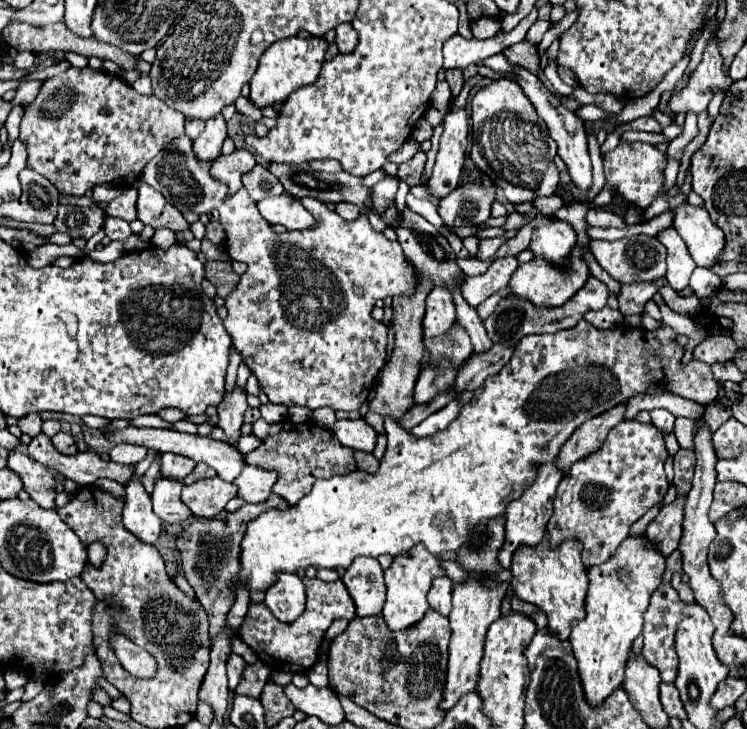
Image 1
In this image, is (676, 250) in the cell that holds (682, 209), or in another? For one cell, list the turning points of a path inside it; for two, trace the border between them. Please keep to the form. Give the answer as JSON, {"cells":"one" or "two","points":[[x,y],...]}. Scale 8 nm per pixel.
{"cells":"two","points":[[672,227],[677,230],[679,236],[685,241],[696,267]]}

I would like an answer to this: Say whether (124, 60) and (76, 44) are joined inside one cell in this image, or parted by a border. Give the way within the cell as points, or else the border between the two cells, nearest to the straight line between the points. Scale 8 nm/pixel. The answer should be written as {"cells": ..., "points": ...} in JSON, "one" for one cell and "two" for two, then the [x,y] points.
{"cells":"one","points":[[100,50]]}

